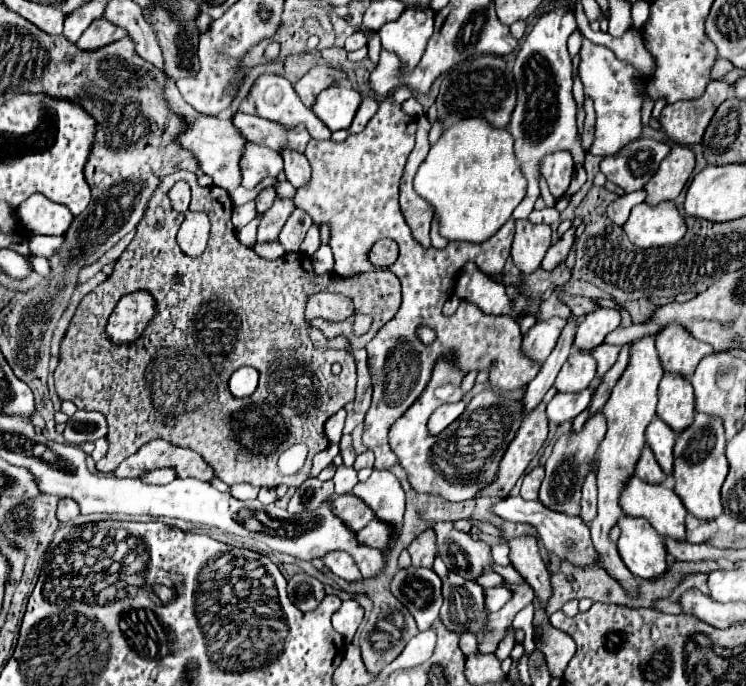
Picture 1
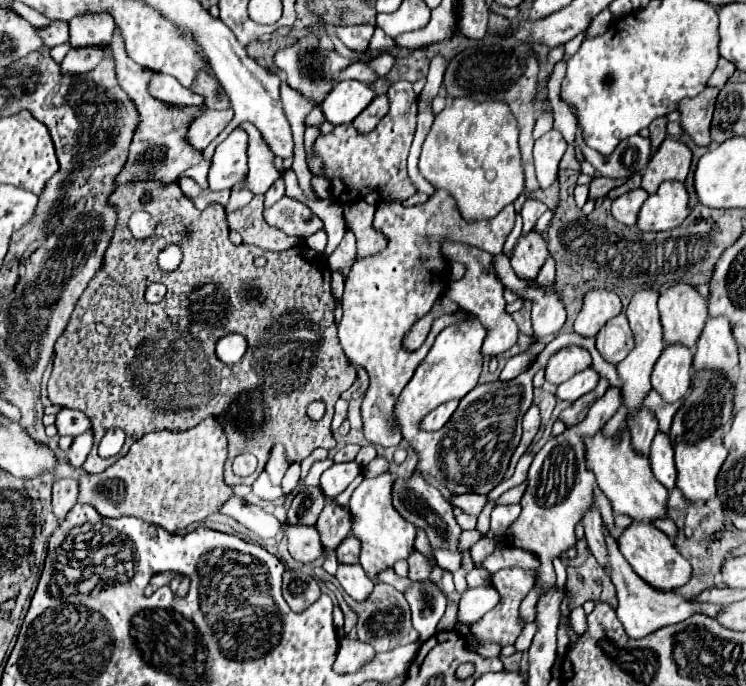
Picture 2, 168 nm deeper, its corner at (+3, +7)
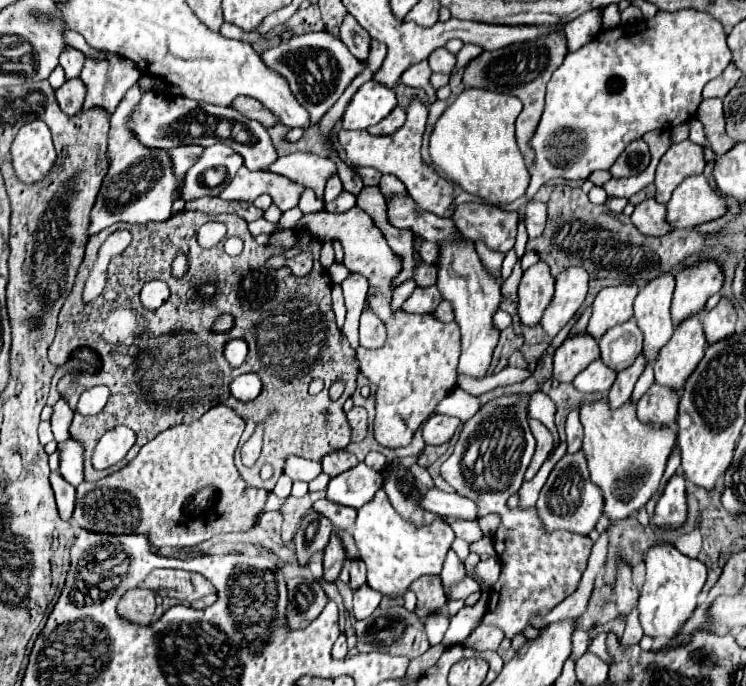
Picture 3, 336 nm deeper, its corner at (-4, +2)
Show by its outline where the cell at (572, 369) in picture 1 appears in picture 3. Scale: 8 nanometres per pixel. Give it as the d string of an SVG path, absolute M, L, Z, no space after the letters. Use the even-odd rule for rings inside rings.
M577 333L567 337L553 355L553 379L561 383L571 383L583 367L599 357L597 341L587 333Z

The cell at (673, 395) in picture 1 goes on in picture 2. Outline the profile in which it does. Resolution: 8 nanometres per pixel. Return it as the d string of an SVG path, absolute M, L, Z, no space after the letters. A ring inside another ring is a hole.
M680 344L664 348L652 372L652 388L664 398L664 402L678 402L688 392L692 380L692 356L694 352Z

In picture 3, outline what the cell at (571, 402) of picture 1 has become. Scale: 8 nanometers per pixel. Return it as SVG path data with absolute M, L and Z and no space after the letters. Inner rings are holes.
M595 359L573 379L573 385L583 393L597 393L597 391L611 389L615 377L617 371L607 367L601 359Z

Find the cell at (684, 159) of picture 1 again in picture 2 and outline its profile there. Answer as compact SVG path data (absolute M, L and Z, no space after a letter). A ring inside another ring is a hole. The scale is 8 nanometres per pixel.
M666 136L666 140L660 144L660 148L646 166L646 172L642 176L642 188L648 194L654 194L658 186L666 180L684 182L690 170L690 162L692 162L690 148Z

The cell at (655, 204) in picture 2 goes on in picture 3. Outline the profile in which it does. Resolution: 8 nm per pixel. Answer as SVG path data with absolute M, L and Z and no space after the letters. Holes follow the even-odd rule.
M705 175L687 177L667 203L667 221L673 229L697 227L727 213L727 205L707 183Z

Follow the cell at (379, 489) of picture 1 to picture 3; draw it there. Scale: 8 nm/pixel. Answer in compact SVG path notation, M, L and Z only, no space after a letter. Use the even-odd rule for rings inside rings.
M379 491L371 505L363 505L363 509L359 509L353 537L367 565L367 585L381 595L395 595L409 589L409 585L423 575L441 573L455 533L445 519L437 519L425 527L415 527L411 521L405 521L399 513L395 513L387 495Z

